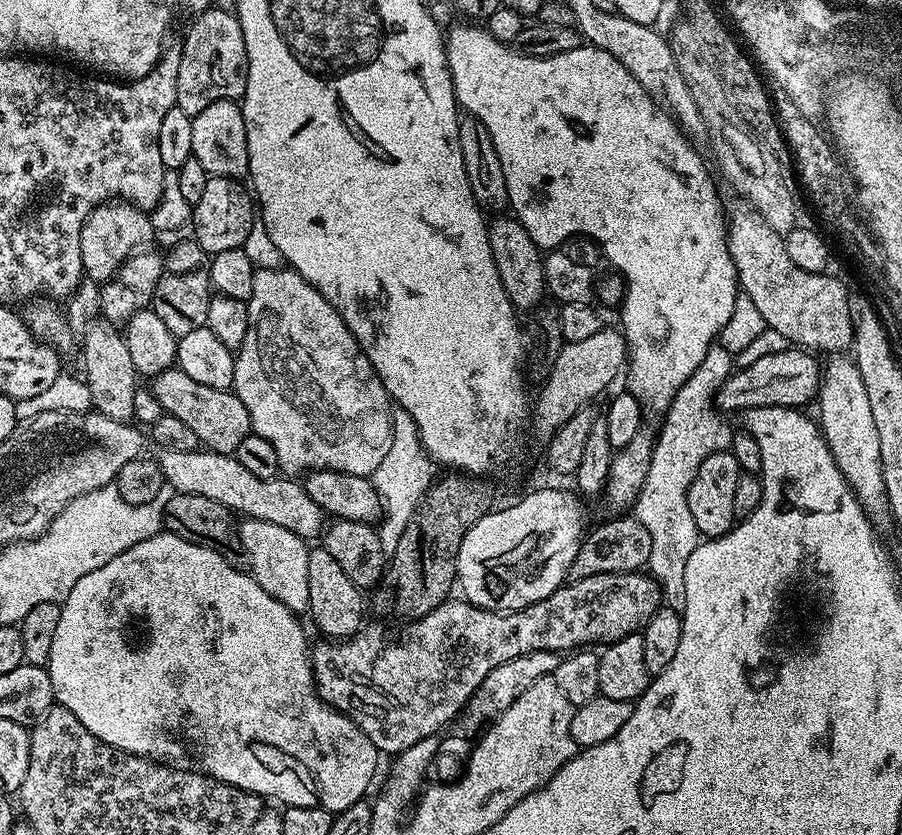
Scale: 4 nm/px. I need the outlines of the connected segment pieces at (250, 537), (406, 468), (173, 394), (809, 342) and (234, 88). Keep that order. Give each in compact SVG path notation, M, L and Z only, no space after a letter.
M241 519L238 524L242 546L248 555L248 568L252 579L270 594L278 598L282 606L297 614L308 611L310 602L310 582L306 582L309 545L298 534L290 534L283 526L274 526L274 522Z
M396 408L392 413L390 450L386 454L386 458L382 458L378 470L374 470L370 477L372 485L376 487L380 495L382 519L379 521L378 531L385 553L391 554L396 549L398 540L402 538L402 530L406 530L417 506L432 487L434 483L432 468L434 469L434 461L422 446L414 418L410 418L410 414L406 414L406 410Z
M178 366L167 368L165 372L156 375L150 387L158 402L162 402L165 413L190 426L190 430L198 434L205 449L231 456L238 450L242 438L252 432L250 414L246 406L242 406L242 398L238 398L235 391L202 386L202 382L194 382L194 378L190 378L190 374L186 374Z
M740 202L740 205L736 209L731 209L730 219L727 221L728 225L728 253L730 258L734 262L736 267L736 279L739 287L742 289L743 295L748 296L754 306L758 306L758 311L762 313L765 325L774 330L778 330L778 334L782 334L788 339L789 345L802 348L805 350L811 350L813 353L821 354L820 352L826 352L825 354L840 354L845 350L851 349L852 346L852 300L850 295L848 296L848 288L839 280L838 277L832 276L833 274L821 274L818 272L811 272L810 270L802 270L802 266L794 266L794 262L790 262L790 258L786 254L784 249L784 241L781 235L769 226L765 220L761 218L752 207L747 203Z
M210 7L204 12L196 12L196 21L188 28L180 44L180 61L178 62L178 94L176 107L186 115L194 117L202 114L206 106L223 100L243 101L248 77L248 59L246 58L246 38L242 38L242 26L235 14L218 7Z

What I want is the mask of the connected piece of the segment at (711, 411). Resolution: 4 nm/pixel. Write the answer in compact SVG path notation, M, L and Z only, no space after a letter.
M719 342L712 344L706 350L702 362L679 388L671 406L666 411L662 426L658 428L655 446L652 448L650 468L647 470L646 481L642 484L639 497L633 505L632 512L636 520L642 522L650 533L651 552L647 562L649 575L660 585L661 597L665 605L678 613L683 613L686 608L686 563L693 556L693 552L701 545L702 537L695 525L694 517L691 515L688 498L688 490L693 484L694 478L702 462L712 453L725 452L731 449L735 436L734 428L724 422L721 415L714 409L715 395L718 388L724 384L726 378L734 370L733 355Z

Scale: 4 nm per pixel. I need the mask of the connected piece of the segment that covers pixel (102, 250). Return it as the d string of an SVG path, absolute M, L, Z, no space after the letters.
M117 199L99 204L82 226L82 266L85 277L97 282L109 280L132 253L141 251L147 245L144 243L151 236L154 236L152 218L145 209Z

